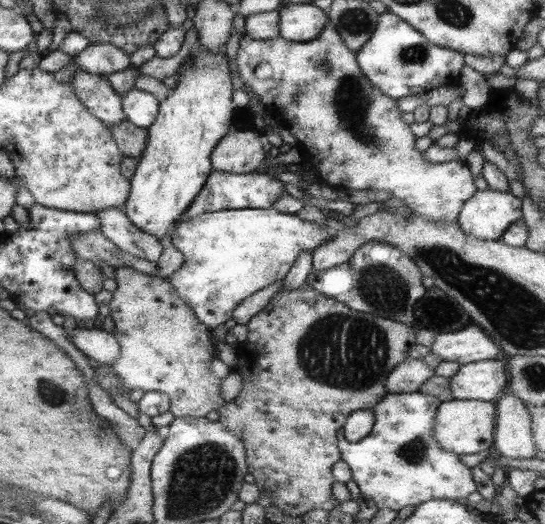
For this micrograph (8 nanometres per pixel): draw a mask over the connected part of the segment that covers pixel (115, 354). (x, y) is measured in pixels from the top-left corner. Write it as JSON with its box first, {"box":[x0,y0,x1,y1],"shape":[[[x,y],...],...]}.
{"box":[71,325,121,365],"shape":[[[80,325],[72,332],[71,342],[85,354],[92,363],[110,365],[118,361],[121,347],[114,333]]]}

